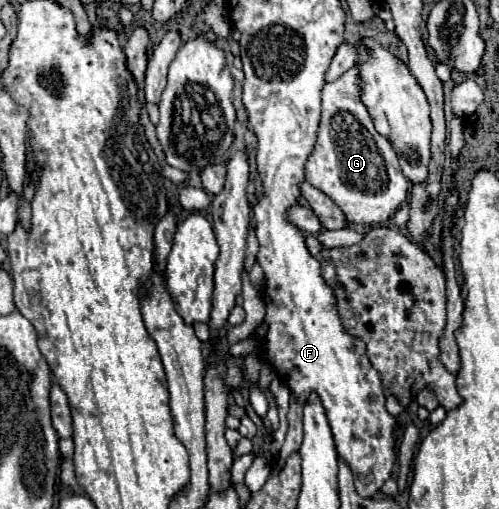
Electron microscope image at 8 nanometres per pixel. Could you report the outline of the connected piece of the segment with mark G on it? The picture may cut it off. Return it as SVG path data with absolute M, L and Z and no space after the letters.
M360 63L350 67L336 81L324 85L322 121L314 153L306 163L306 181L326 193L346 213L350 223L378 227L406 201L410 183L400 171L396 151L392 151L388 139L374 129L372 117L360 97Z

